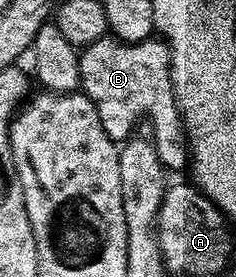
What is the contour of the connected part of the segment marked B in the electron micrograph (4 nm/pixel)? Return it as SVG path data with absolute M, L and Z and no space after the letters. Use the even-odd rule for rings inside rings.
M113 35L96 39L79 52L80 89L96 107L102 129L110 140L122 143L135 132L141 117L150 120L149 136L167 170L185 170L188 142L178 111L178 101L170 82L170 47L161 39L138 41L129 45Z

